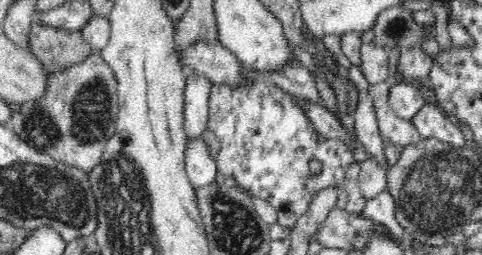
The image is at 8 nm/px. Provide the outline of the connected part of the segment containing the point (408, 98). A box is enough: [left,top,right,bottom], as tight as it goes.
[388,82,426,122]

